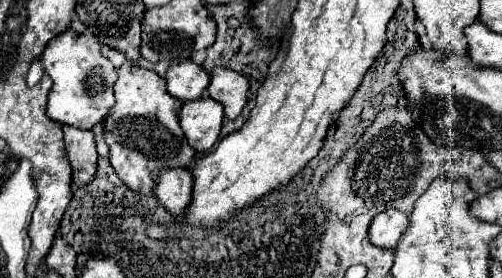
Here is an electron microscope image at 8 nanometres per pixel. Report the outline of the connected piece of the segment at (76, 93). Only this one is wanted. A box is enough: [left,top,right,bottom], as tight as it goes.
[26,30,116,130]

